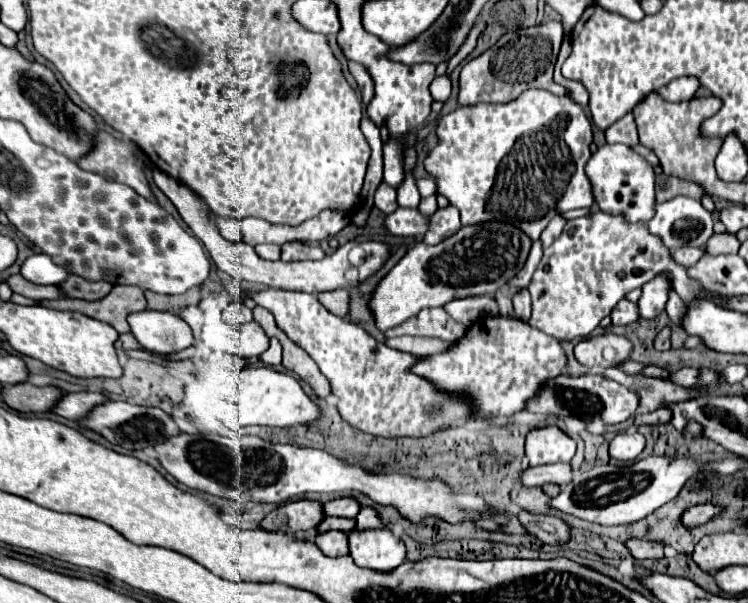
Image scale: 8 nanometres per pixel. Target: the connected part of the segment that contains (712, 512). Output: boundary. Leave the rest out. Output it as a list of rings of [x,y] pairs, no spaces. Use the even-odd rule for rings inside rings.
[[[697,504],[697,506],[691,506],[683,512],[681,524],[685,528],[697,528],[701,524],[707,524],[709,520],[713,520],[721,512],[723,512],[723,508],[717,506],[717,504]]]

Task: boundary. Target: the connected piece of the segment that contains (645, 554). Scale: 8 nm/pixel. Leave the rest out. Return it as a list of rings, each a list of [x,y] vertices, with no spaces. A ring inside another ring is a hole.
[[[629,538],[625,542],[627,550],[631,552],[633,558],[637,560],[647,560],[647,558],[663,558],[663,544],[655,544],[651,540],[639,540],[639,538]]]

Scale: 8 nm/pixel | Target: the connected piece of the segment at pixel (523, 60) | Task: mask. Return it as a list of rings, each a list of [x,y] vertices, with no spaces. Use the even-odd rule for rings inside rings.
[[[551,20],[541,26],[523,28],[519,32],[505,34],[493,48],[483,52],[479,58],[467,62],[459,74],[459,104],[479,104],[493,102],[505,104],[515,100],[521,92],[529,88],[543,88],[557,96],[565,96],[567,90],[553,82],[553,64],[557,60],[557,52],[563,40],[563,22]],[[535,50],[535,58],[533,58]]]

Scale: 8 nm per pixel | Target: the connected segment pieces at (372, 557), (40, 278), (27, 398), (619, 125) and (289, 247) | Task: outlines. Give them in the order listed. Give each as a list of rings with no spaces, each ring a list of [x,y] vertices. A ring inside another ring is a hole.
[[[387,528],[369,532],[353,530],[349,534],[349,548],[357,566],[377,572],[391,572],[393,568],[403,564],[407,556],[403,540],[395,538]]]
[[[33,254],[23,262],[21,276],[33,284],[55,284],[57,286],[65,278],[69,278],[71,272],[67,272],[67,268],[55,268],[55,264],[51,264],[51,258],[43,254]]]
[[[31,382],[7,384],[1,388],[1,400],[19,412],[47,412],[63,392],[55,386],[33,386]]]
[[[629,112],[623,118],[619,118],[615,124],[611,124],[605,130],[605,138],[611,144],[621,142],[621,144],[627,144],[627,146],[637,146],[639,144],[639,138],[637,138],[637,128],[635,128],[633,114]]]
[[[283,244],[281,248],[281,260],[283,262],[293,262],[293,260],[319,260],[323,258],[323,250],[319,246],[309,246],[309,244]]]

